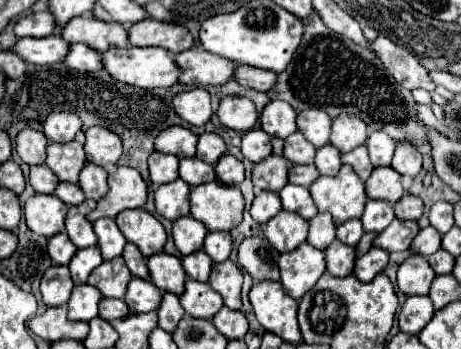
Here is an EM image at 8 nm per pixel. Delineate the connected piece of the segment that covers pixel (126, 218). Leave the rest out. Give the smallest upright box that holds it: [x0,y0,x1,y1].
[116,210,166,258]

